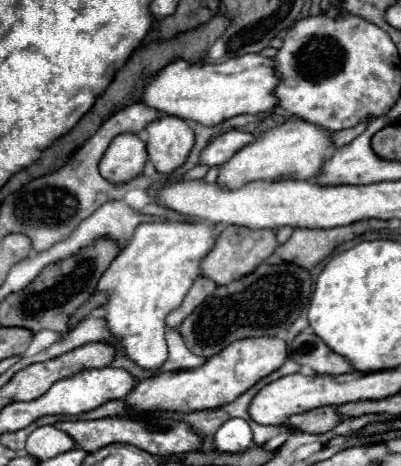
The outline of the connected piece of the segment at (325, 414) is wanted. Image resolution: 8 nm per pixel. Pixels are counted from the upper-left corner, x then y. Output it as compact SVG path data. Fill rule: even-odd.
M324 406L324 408L314 408L302 414L294 414L290 418L290 426L310 432L310 434L322 434L332 430L334 426L338 426L342 420L342 416L338 414L338 410L334 406Z

